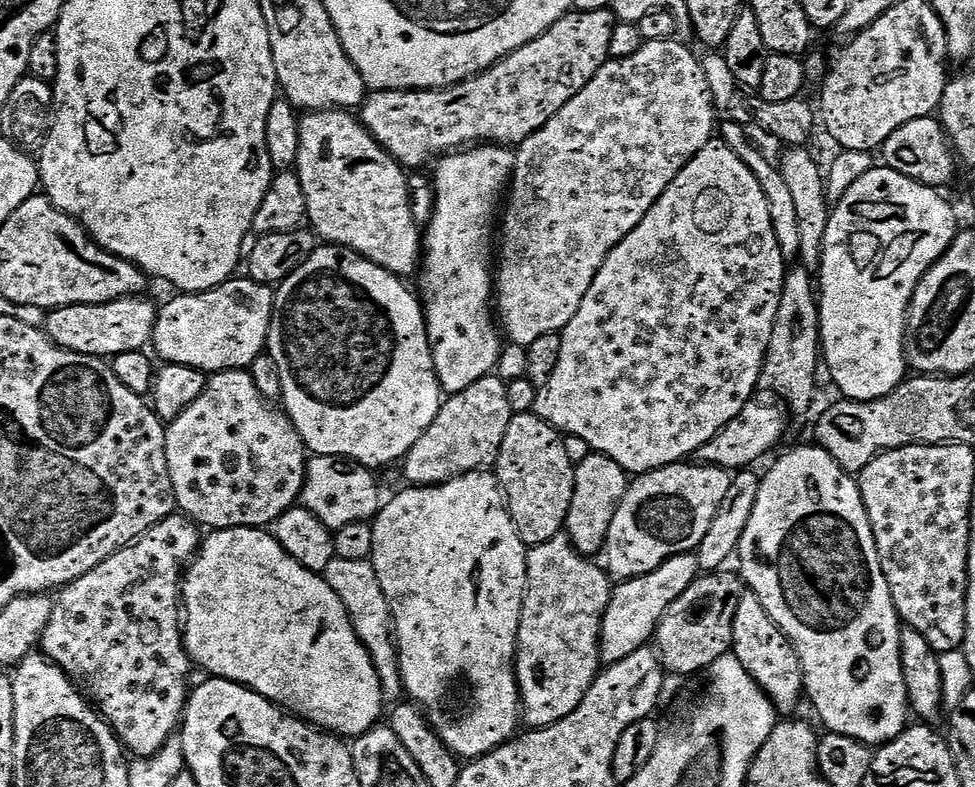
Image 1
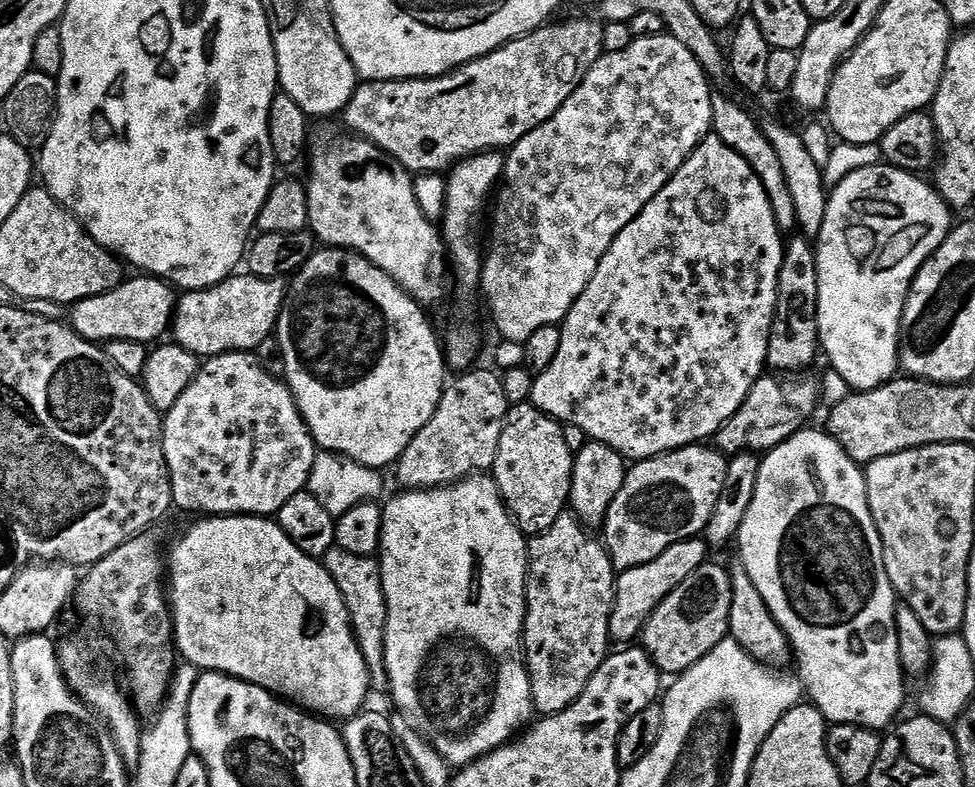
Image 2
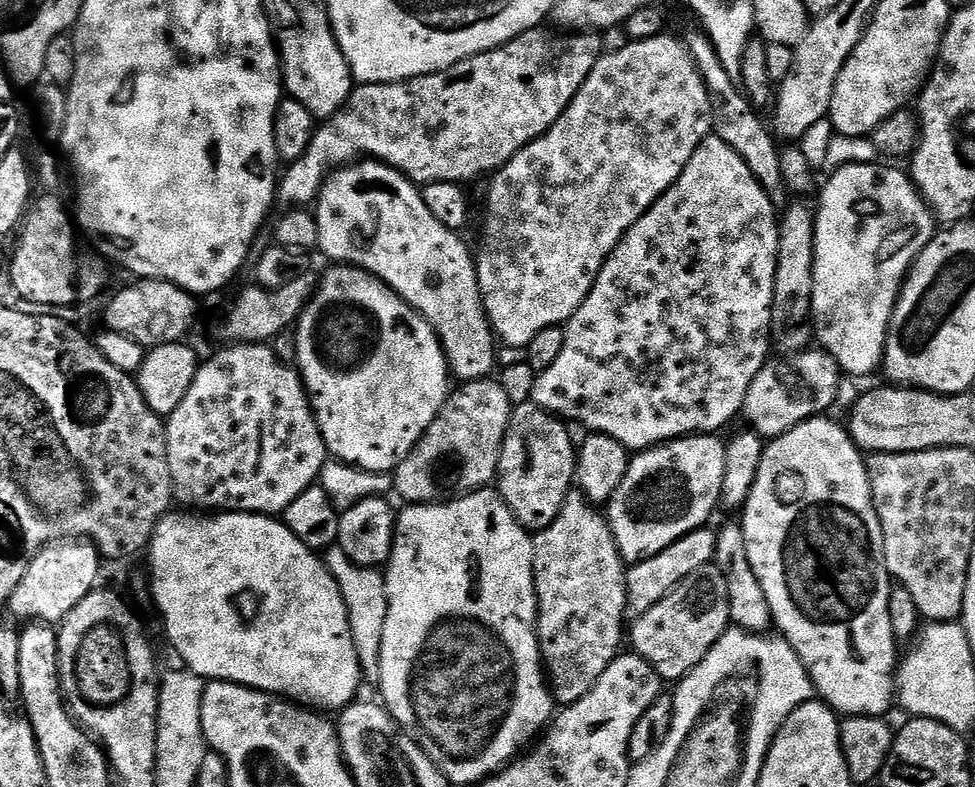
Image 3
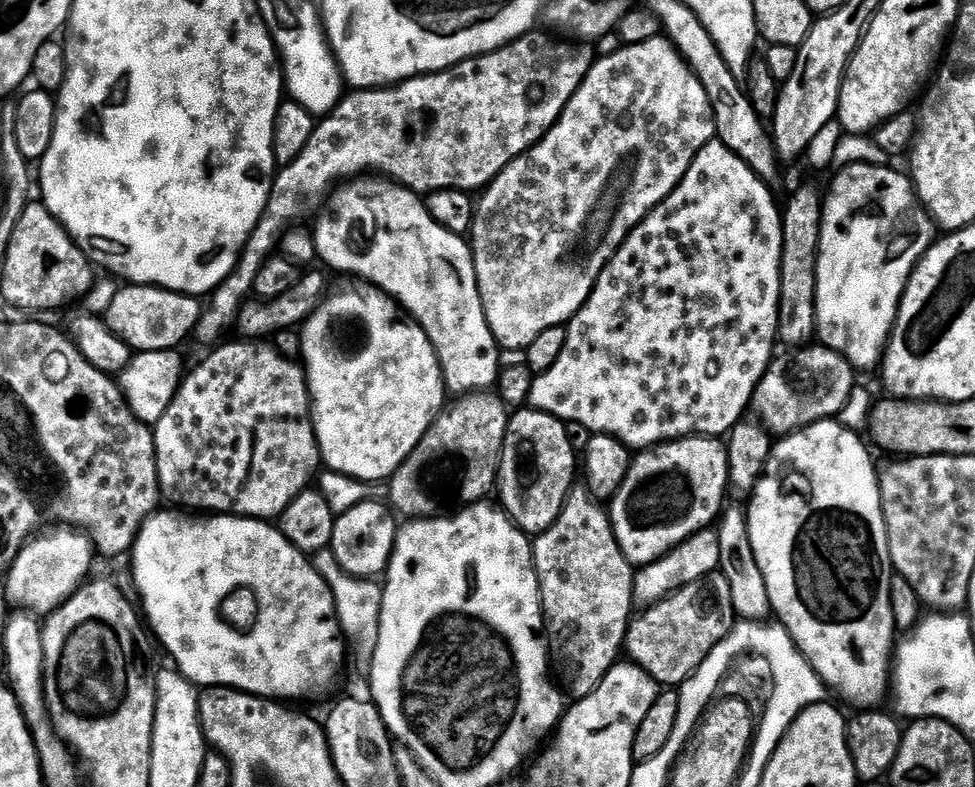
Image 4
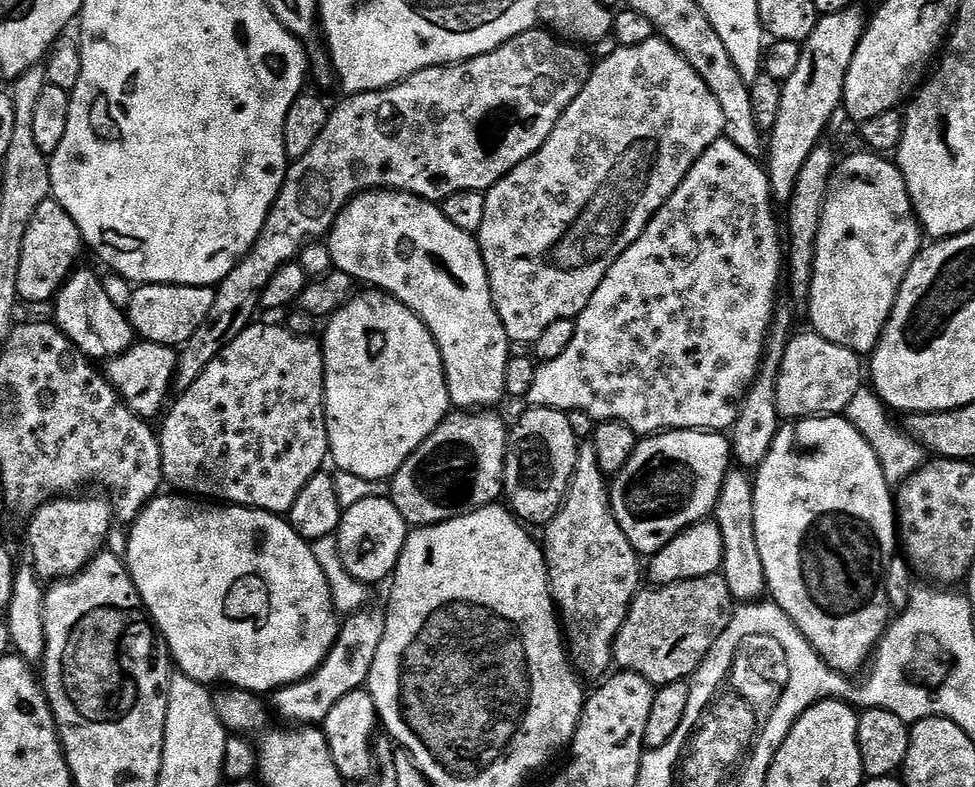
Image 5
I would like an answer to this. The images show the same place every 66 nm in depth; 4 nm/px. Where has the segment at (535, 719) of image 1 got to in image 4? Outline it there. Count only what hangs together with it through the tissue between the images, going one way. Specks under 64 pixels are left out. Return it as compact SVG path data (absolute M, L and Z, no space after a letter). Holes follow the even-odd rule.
M576 482L569 490L568 496L565 498L564 508L557 516L557 520L549 526L543 533L535 537L532 546L532 557L536 563L536 573L538 574L538 582L540 583L540 597L544 603L544 619L546 621L546 635L548 637L548 647L551 655L560 663L560 668L564 671L564 676L568 679L567 691L573 692L573 697L588 696L602 682L602 678L606 678L606 674L621 659L622 649L625 647L628 639L628 626L634 619L633 588L635 586L634 566L626 558L626 554L622 552L622 546L618 544L618 538L612 529L612 517L609 509L605 507L601 501L596 499L595 493L591 491L587 483Z

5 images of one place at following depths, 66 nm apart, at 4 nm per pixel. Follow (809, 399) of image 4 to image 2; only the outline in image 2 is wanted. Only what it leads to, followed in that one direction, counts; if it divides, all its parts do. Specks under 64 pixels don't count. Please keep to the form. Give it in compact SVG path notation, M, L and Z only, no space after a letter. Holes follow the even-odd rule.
M772 374L761 375L750 390L742 406L716 432L714 444L725 456L740 456L743 452L767 454L782 442L801 431L804 424L816 412L816 403L820 400L820 388L808 377L800 374L795 378L784 378L779 384Z

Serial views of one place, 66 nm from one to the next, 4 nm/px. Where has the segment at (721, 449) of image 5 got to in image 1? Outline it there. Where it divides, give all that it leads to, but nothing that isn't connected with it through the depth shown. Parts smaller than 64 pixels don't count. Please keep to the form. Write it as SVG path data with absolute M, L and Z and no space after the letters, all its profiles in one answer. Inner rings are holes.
M681 462L639 473L629 483L614 514L614 524L604 543L607 571L616 582L650 574L674 555L691 553L700 547L714 514L730 490L733 473L703 462Z

